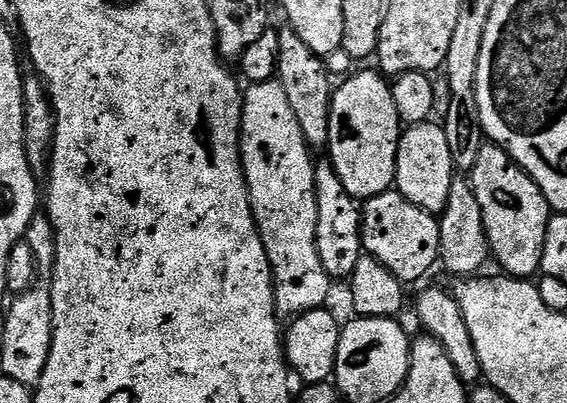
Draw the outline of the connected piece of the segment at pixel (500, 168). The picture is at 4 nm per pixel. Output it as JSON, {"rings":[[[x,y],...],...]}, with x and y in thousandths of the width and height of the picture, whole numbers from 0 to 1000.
{"rings":[[[854,357],[841,404],[829,424],[832,471],[850,516],[854,573],[866,638],[899,690],[937,692],[954,677],[956,625],[963,605],[970,514],[937,437],[905,402],[887,362]]]}

